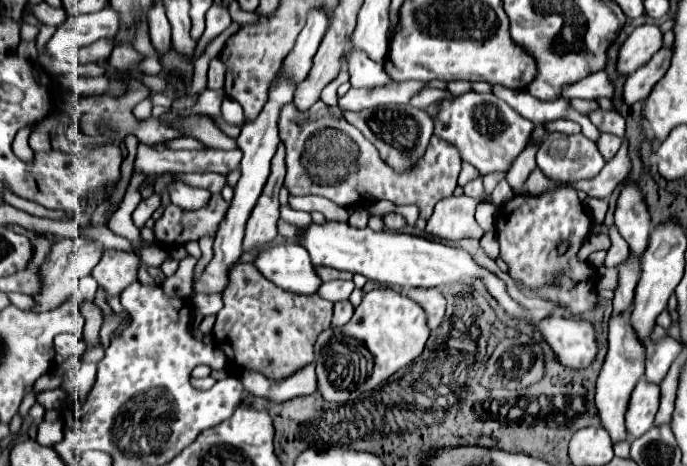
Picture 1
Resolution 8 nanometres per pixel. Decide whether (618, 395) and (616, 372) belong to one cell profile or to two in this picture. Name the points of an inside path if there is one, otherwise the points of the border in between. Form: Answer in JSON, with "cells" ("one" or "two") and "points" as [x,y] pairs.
{"cells":"one","points":[[616,384]]}

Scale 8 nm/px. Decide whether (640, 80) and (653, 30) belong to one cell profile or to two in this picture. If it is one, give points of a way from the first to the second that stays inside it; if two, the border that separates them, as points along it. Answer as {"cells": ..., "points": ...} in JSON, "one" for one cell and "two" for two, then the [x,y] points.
{"cells":"two","points":[[628,76],[637,71],[637,69],[640,69],[645,63],[648,63],[653,58],[653,55],[662,48]]}

